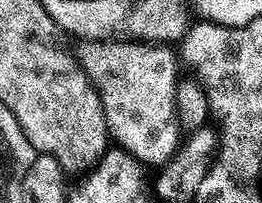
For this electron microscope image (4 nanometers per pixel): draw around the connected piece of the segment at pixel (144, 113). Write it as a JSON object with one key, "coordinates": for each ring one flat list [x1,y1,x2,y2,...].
{"coordinates":[[90,39,76,44,75,56,99,93,110,140,123,147,143,165,160,168,179,146,175,113,175,89,179,82,179,59,169,45,140,41]]}

